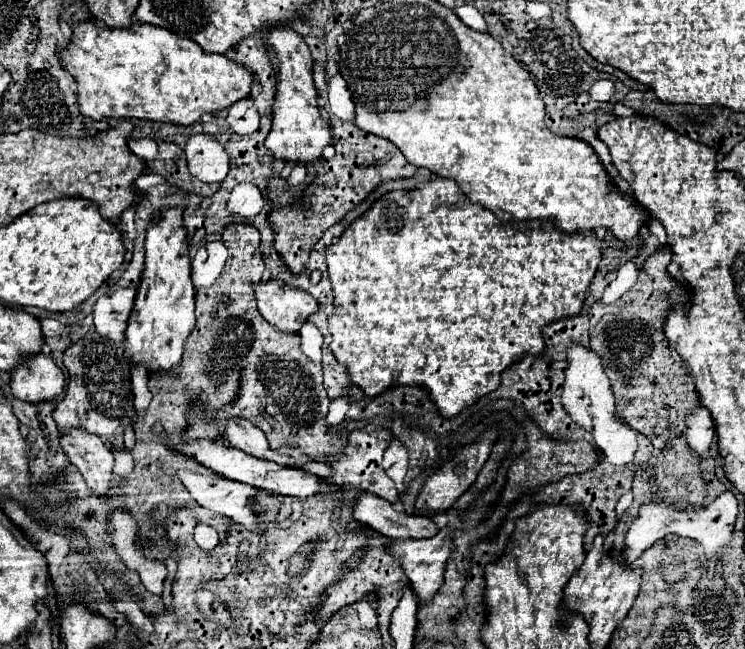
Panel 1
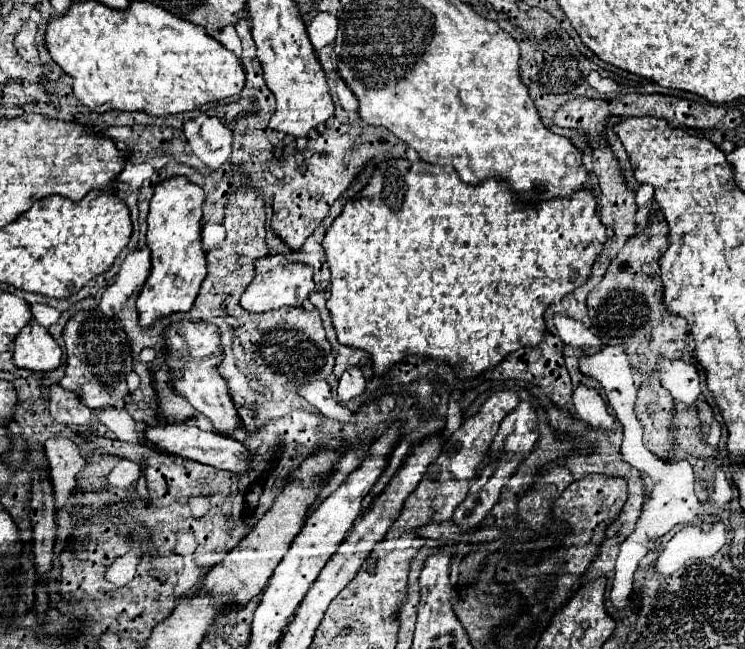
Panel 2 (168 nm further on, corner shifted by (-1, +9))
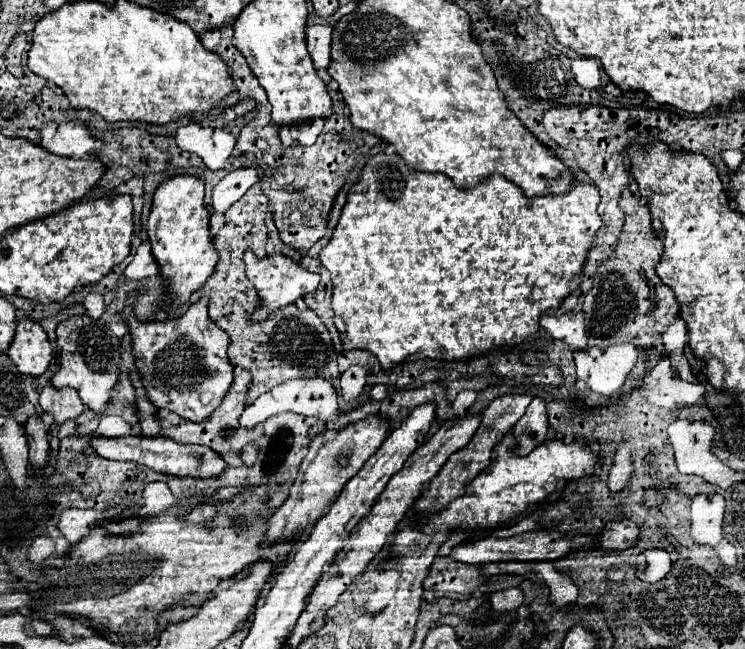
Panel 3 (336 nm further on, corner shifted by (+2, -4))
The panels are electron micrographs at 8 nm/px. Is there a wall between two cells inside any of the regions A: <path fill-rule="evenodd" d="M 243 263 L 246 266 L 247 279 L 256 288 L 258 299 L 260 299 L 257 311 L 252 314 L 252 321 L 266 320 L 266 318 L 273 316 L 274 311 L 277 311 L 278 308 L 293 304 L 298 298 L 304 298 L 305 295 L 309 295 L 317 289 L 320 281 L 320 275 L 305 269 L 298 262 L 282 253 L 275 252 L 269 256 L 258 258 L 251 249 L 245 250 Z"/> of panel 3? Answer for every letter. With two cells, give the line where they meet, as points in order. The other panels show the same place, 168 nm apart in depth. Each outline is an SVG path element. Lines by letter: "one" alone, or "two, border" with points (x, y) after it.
A: one

